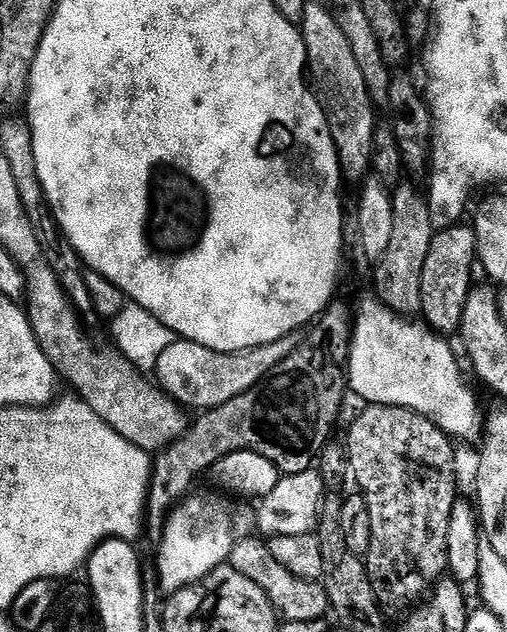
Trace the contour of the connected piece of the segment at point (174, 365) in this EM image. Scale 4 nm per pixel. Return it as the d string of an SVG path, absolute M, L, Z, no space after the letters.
M293 336L282 337L276 343L246 349L242 353L221 353L212 351L200 343L175 339L159 357L156 368L161 388L175 402L191 405L197 411L219 409L224 403L244 395L251 387L259 384L277 367L285 357L293 353L296 341Z

